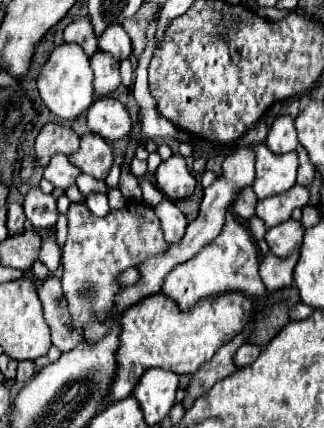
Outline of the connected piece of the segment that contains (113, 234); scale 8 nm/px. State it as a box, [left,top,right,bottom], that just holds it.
[63,199,169,331]

